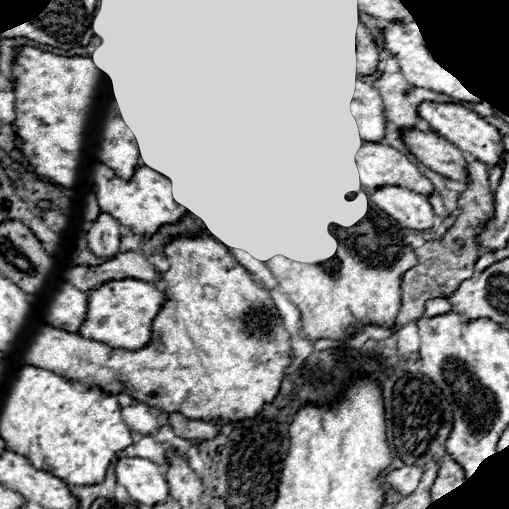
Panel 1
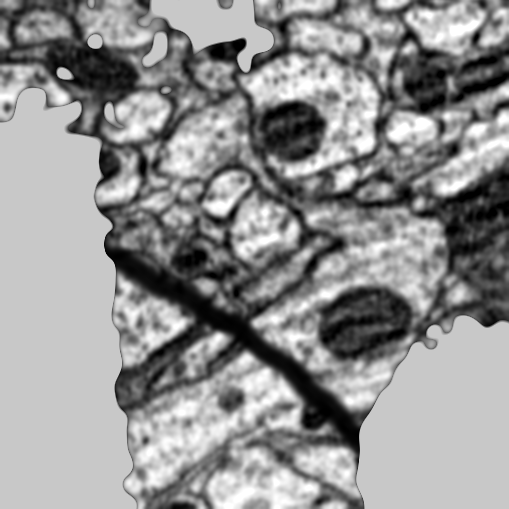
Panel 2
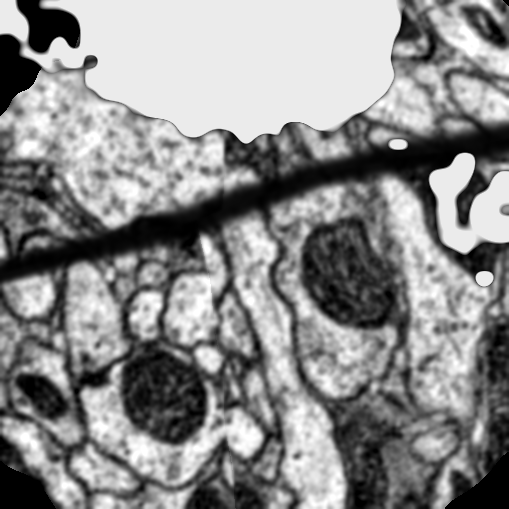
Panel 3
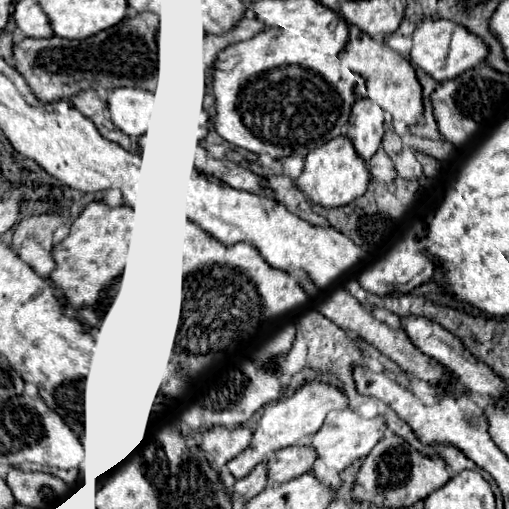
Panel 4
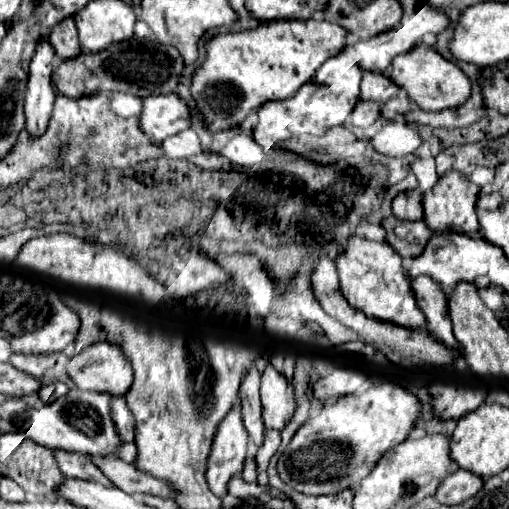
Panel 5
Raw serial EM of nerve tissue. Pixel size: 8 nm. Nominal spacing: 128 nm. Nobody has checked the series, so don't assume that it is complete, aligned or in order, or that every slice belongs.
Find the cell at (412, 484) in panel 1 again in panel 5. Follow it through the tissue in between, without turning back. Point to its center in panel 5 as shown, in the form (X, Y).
(39, 101)

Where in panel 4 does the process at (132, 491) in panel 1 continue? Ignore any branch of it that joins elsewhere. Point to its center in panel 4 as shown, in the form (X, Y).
(136, 113)

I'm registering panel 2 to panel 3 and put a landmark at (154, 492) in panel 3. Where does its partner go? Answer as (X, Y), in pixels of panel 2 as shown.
(349, 54)

